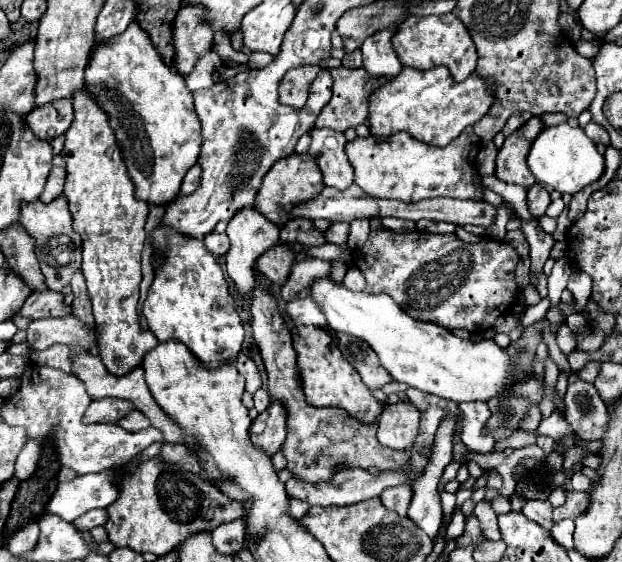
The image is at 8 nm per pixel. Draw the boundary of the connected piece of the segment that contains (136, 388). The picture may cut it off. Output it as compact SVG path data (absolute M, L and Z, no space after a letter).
M80 351L74 355L72 359L72 375L78 377L84 385L86 385L86 391L92 399L102 399L102 397L120 397L120 399L126 399L130 401L138 411L144 411L144 415L150 419L150 425L160 429L166 437L168 443L178 443L180 441L180 429L176 427L176 423L172 423L172 419L168 419L168 415L164 415L164 411L160 411L158 403L154 401L146 381L144 381L144 371L140 365L136 365L130 373L118 377L118 375L110 375L106 371L106 365L102 363L100 355L94 355L94 353L88 353L88 351Z

